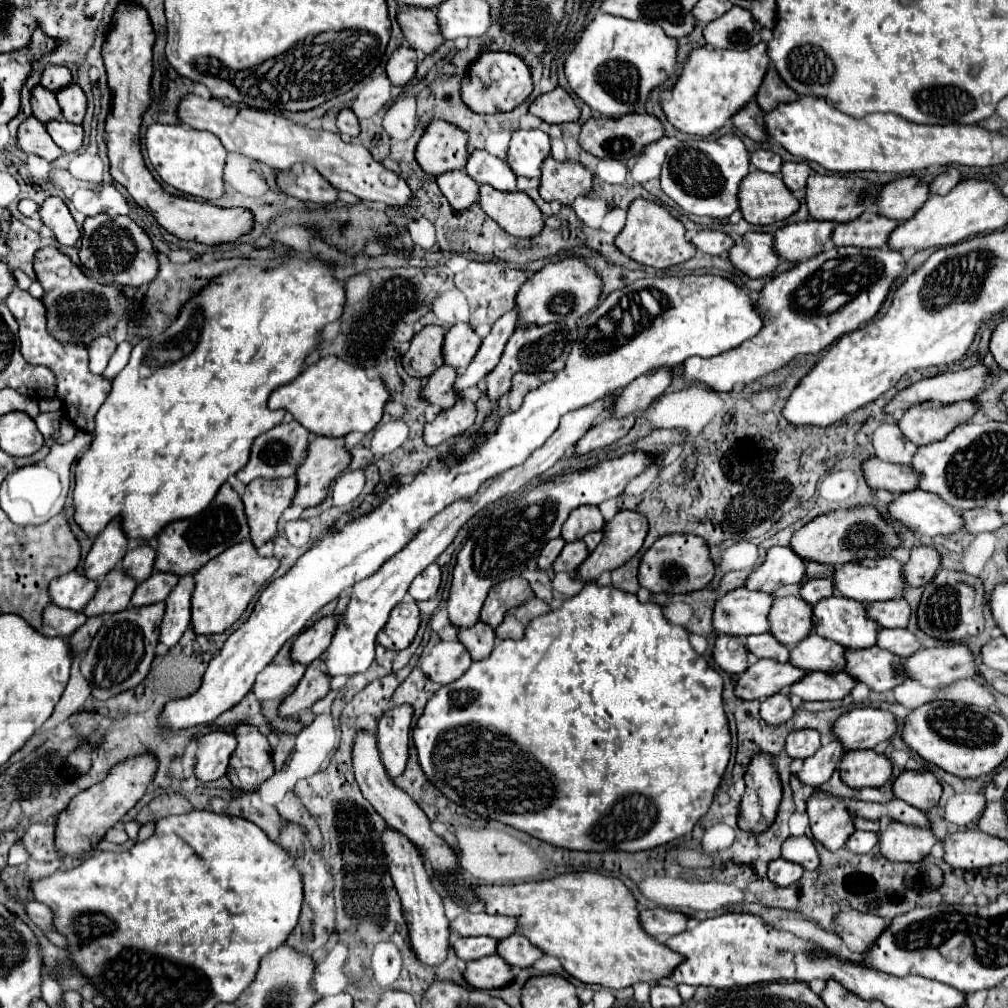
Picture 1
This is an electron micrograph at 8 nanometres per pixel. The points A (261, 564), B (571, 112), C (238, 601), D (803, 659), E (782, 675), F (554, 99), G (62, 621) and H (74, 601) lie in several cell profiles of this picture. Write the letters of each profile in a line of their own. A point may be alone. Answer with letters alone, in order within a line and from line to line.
A C
B F
D
E
G
H

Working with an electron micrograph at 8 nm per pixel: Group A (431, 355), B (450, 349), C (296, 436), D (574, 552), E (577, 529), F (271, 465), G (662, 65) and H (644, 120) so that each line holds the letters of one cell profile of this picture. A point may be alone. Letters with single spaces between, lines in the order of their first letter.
A
B
C F
D
E
G
H

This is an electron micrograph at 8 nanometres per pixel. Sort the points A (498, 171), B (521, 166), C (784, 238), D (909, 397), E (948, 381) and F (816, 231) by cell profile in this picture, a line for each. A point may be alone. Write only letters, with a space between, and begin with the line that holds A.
A
B
C F
D E

